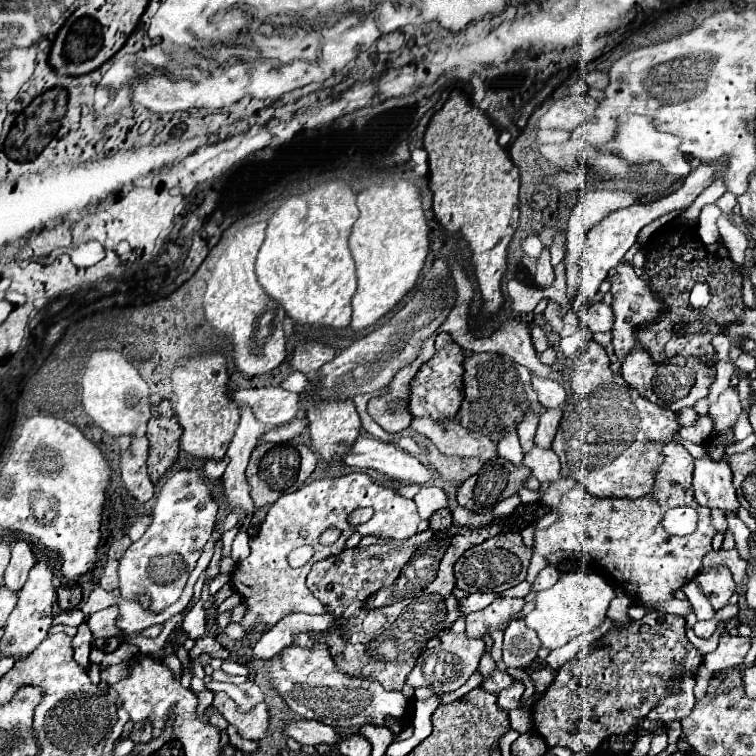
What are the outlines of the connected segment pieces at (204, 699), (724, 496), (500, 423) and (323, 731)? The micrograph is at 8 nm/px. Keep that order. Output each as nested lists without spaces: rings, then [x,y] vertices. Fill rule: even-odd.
[[[204,691],[204,693],[198,693],[198,707],[197,713],[203,721],[207,721],[205,716],[206,707],[212,705],[212,693],[210,691]]]
[[[710,457],[696,459],[694,467],[694,499],[702,507],[718,507],[722,511],[738,511],[740,503],[736,499],[736,489],[732,481],[732,471],[726,461],[712,461]]]
[[[474,353],[464,359],[464,401],[458,411],[460,423],[470,429],[490,437],[498,443],[508,429],[516,429],[528,409],[536,415],[546,413],[546,407],[538,403],[536,391],[532,389],[530,371],[508,357],[496,353]]]
[[[298,721],[298,723],[288,723],[284,731],[296,739],[302,745],[336,745],[342,741],[342,735],[336,733],[334,727],[324,725],[322,721]]]

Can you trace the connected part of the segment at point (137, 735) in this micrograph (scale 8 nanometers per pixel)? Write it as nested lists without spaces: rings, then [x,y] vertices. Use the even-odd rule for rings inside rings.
[[[136,723],[132,731],[132,741],[136,743],[148,743],[152,739],[152,725],[150,723]]]

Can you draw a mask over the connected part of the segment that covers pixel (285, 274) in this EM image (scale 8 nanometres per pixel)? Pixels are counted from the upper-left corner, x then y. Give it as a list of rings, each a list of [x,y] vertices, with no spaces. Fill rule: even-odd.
[[[332,181],[312,189],[312,193],[308,191],[306,195],[296,195],[286,199],[268,221],[266,239],[256,259],[256,277],[262,289],[284,307],[286,315],[296,325],[332,327],[332,329],[340,327],[344,329],[350,325],[350,315],[352,315],[350,299],[356,291],[356,271],[354,271],[354,259],[348,249],[348,237],[356,219],[358,219],[356,195],[344,183]]]

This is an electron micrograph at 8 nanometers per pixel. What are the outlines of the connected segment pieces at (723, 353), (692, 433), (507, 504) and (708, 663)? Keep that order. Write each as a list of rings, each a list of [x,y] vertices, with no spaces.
[[[716,335],[712,339],[712,345],[716,347],[716,353],[718,353],[718,359],[720,361],[730,361],[730,345],[732,345],[732,337],[730,335]]]
[[[706,415],[706,417],[700,417],[694,427],[682,427],[682,429],[678,431],[678,435],[680,435],[682,439],[688,439],[688,441],[692,441],[692,443],[702,445],[702,443],[710,437],[712,427],[714,427],[714,421]]]
[[[512,495],[512,497],[500,501],[500,503],[494,507],[494,517],[504,519],[504,517],[512,515],[514,509],[518,509],[518,505],[520,505],[520,497],[518,497],[518,495]]]
[[[722,635],[720,645],[716,651],[708,653],[702,661],[702,665],[708,671],[722,671],[730,667],[738,667],[744,661],[746,651],[750,649],[750,641],[744,637],[732,637],[732,635]]]

